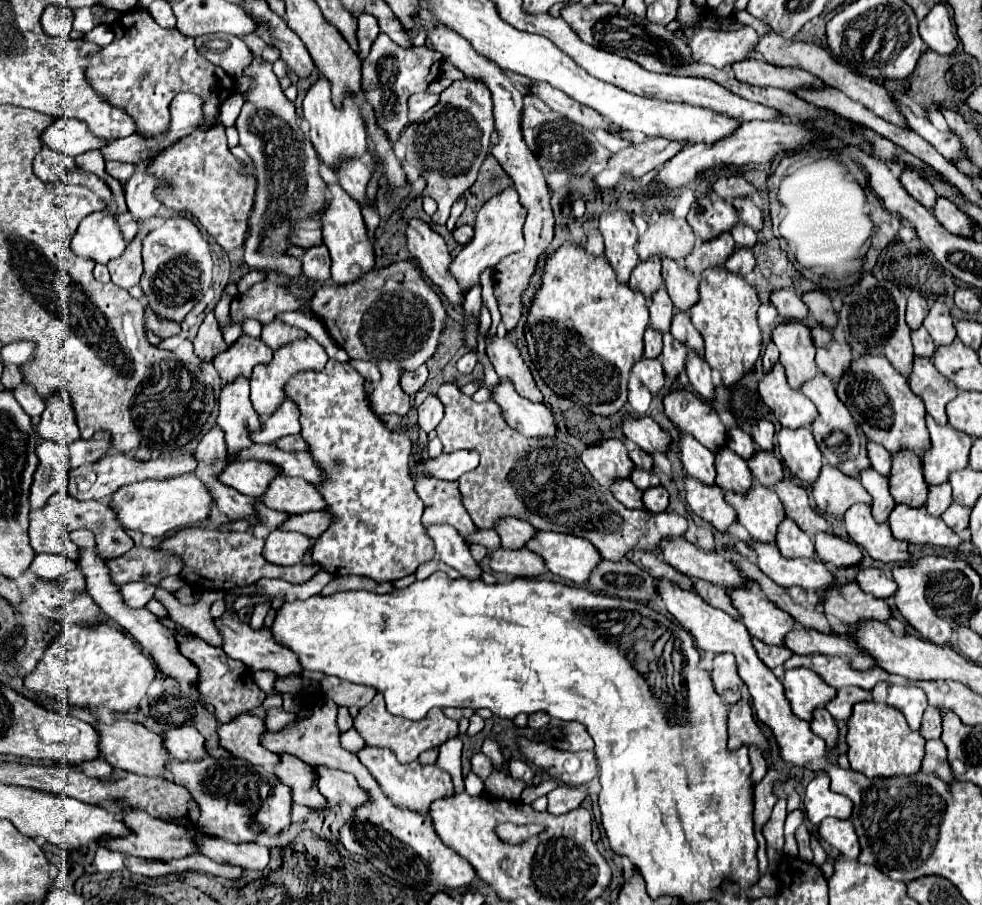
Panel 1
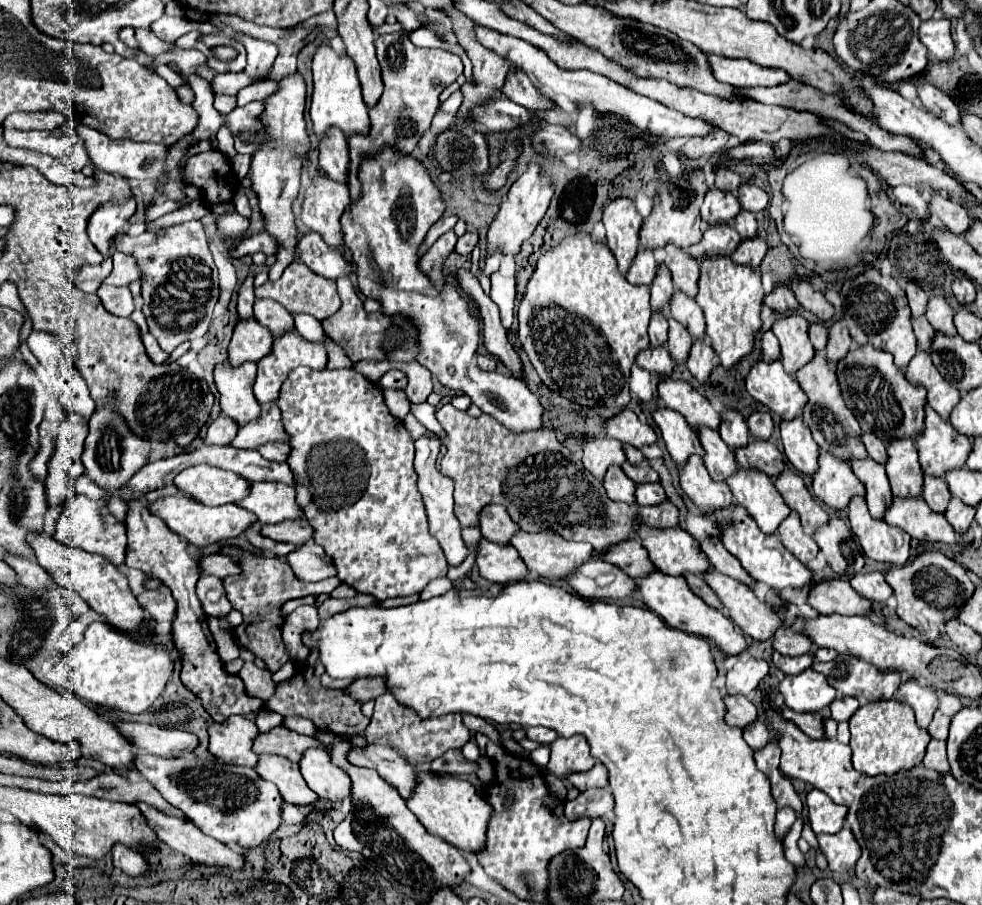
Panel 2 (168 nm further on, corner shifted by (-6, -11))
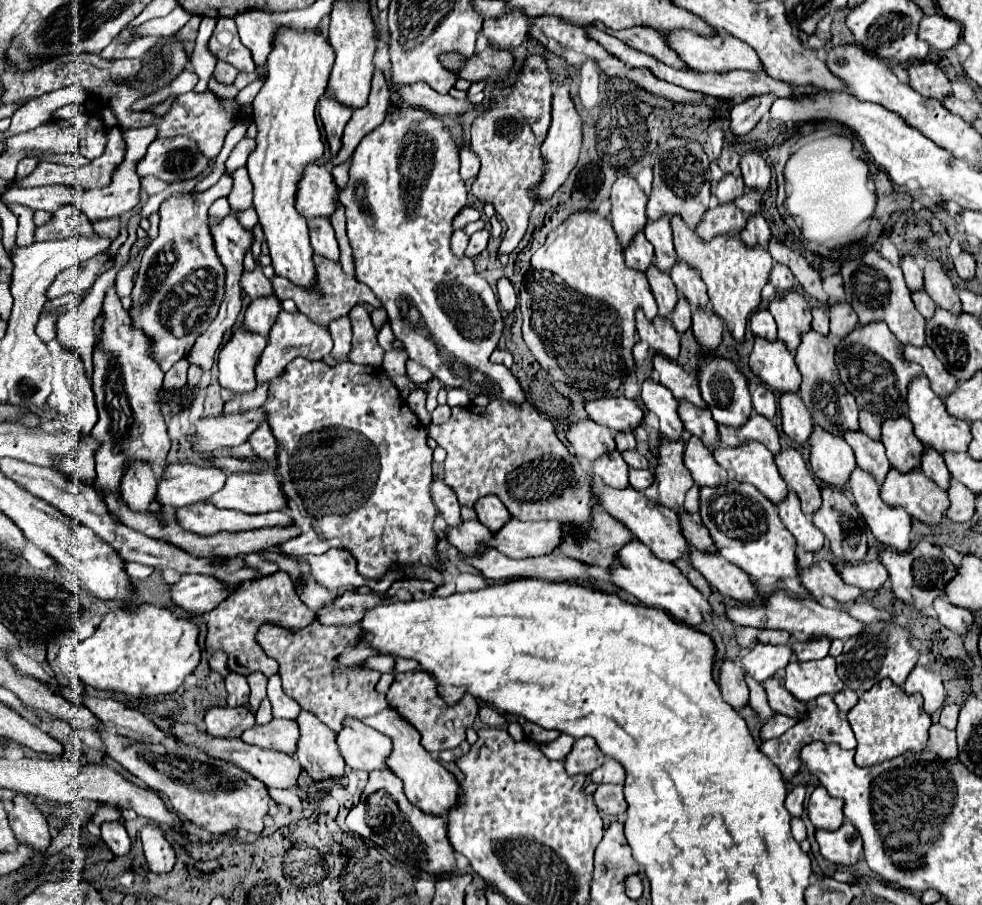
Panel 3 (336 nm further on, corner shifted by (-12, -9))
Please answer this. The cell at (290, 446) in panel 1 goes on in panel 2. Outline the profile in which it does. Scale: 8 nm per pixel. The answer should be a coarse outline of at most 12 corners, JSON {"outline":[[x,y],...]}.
{"outline":[[268,443],[258,449],[270,461],[288,461],[288,443]]}

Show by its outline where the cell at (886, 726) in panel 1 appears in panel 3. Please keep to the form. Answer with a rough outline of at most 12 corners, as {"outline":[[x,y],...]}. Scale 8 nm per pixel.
{"outline":[[888,679],[848,711],[856,765],[926,747],[922,695]]}

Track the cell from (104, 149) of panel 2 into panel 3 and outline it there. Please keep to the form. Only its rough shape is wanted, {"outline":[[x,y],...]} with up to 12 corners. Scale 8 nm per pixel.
{"outline":[[188,137],[156,139],[138,175],[188,181],[210,165]]}

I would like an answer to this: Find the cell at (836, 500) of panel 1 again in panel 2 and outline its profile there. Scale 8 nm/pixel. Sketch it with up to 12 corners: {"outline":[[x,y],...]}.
{"outline":[[820,455],[814,495],[836,511],[866,489],[852,467]]}

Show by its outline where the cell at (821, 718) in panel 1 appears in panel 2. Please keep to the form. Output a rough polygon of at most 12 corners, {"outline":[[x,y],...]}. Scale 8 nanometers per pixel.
{"outline":[[782,707],[786,719],[808,737],[824,737],[822,713],[798,715]]}

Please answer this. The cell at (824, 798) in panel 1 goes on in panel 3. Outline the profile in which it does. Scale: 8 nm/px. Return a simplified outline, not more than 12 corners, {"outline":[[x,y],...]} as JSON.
{"outline":[[816,787],[808,817],[816,829],[838,829],[844,803]]}

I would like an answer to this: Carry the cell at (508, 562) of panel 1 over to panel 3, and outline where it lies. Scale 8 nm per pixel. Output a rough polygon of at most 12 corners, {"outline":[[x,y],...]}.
{"outline":[[478,519],[446,527],[448,543],[476,555],[490,529]]}

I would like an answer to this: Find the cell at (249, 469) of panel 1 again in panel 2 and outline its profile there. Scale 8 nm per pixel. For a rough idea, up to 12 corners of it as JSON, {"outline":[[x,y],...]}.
{"outline":[[202,465],[174,483],[208,505],[238,503],[252,489],[240,475]]}

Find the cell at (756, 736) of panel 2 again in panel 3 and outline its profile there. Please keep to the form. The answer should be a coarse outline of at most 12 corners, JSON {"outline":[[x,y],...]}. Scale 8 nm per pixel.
{"outline":[[746,675],[750,707],[760,723],[774,715],[764,697],[764,687]]}

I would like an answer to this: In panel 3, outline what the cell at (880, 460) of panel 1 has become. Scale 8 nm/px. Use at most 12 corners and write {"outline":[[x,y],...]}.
{"outline":[[866,409],[858,411],[860,429],[880,437],[882,419]]}

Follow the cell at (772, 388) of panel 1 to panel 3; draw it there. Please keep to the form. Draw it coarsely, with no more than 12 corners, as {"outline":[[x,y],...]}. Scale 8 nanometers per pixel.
{"outline":[[756,337],[750,367],[770,389],[796,393],[800,371],[780,339]]}

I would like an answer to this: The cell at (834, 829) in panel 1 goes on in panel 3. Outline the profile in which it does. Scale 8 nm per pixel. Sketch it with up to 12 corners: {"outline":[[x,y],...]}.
{"outline":[[850,821],[836,831],[816,831],[822,857],[854,867],[862,853]]}

